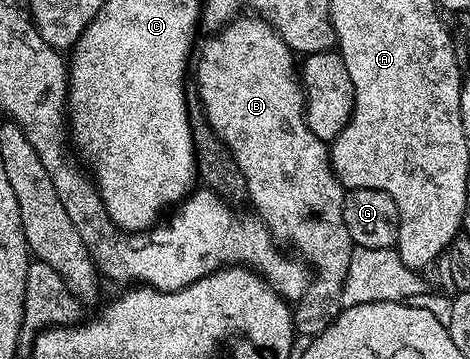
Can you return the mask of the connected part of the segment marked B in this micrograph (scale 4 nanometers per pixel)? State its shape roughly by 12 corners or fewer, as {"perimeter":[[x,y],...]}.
{"perimeter":[[237,16],[196,59],[248,201],[312,270],[293,329],[341,313],[355,247],[293,49]]}

